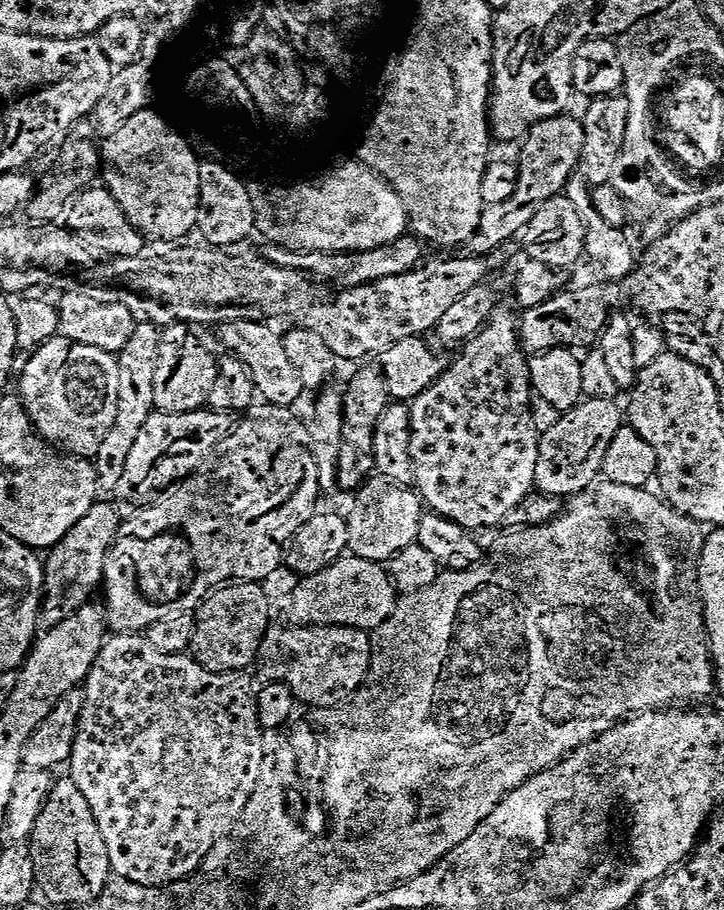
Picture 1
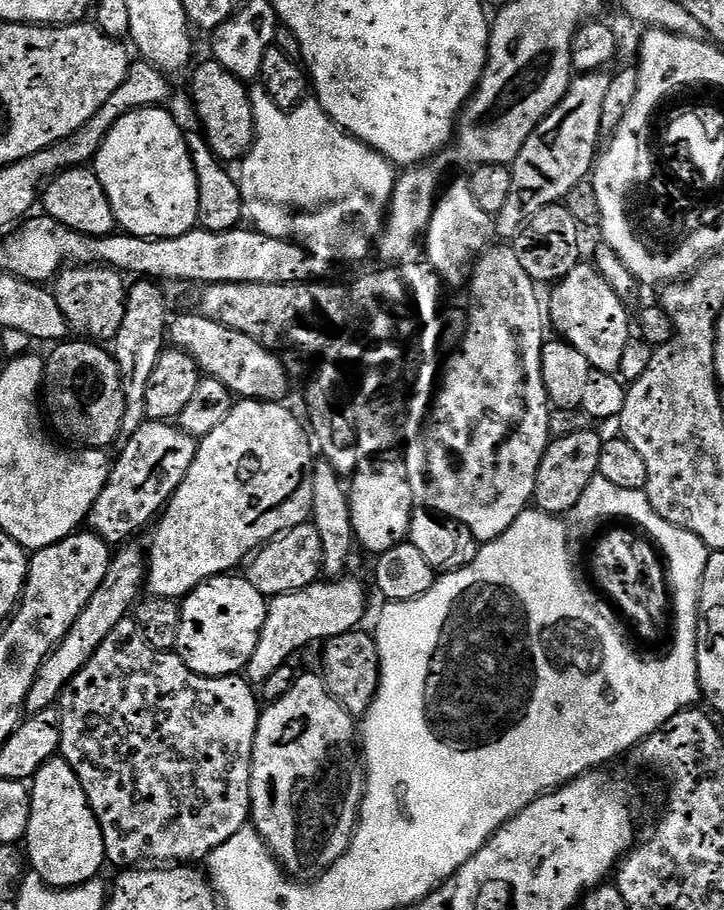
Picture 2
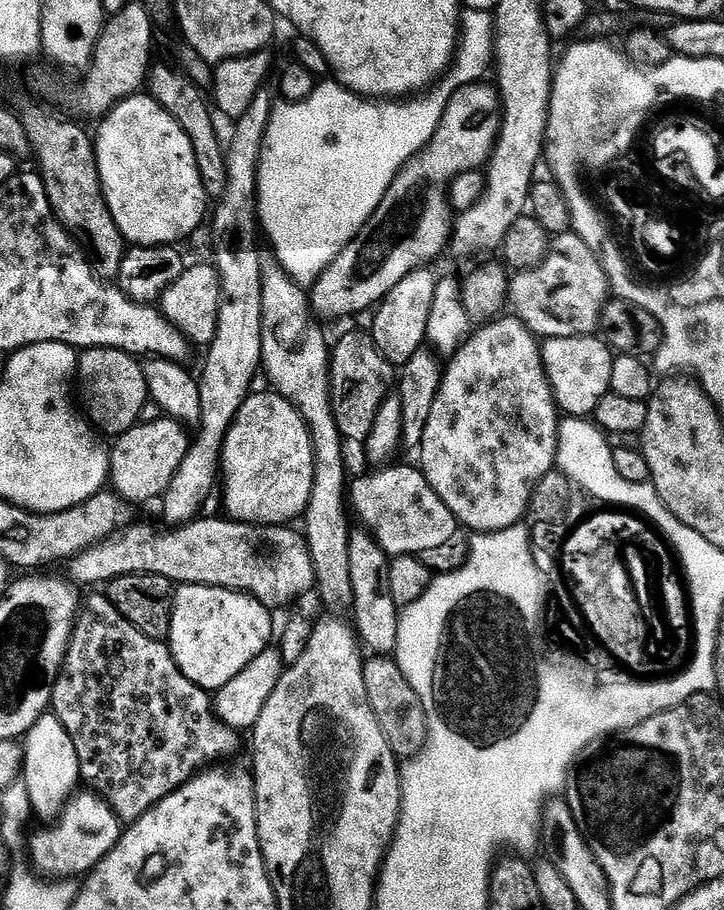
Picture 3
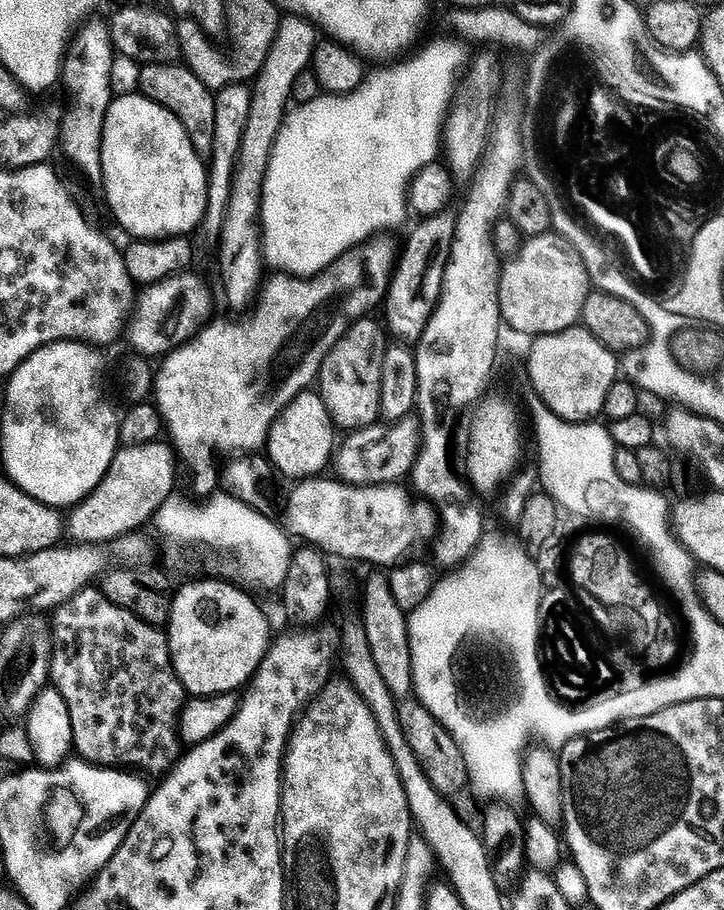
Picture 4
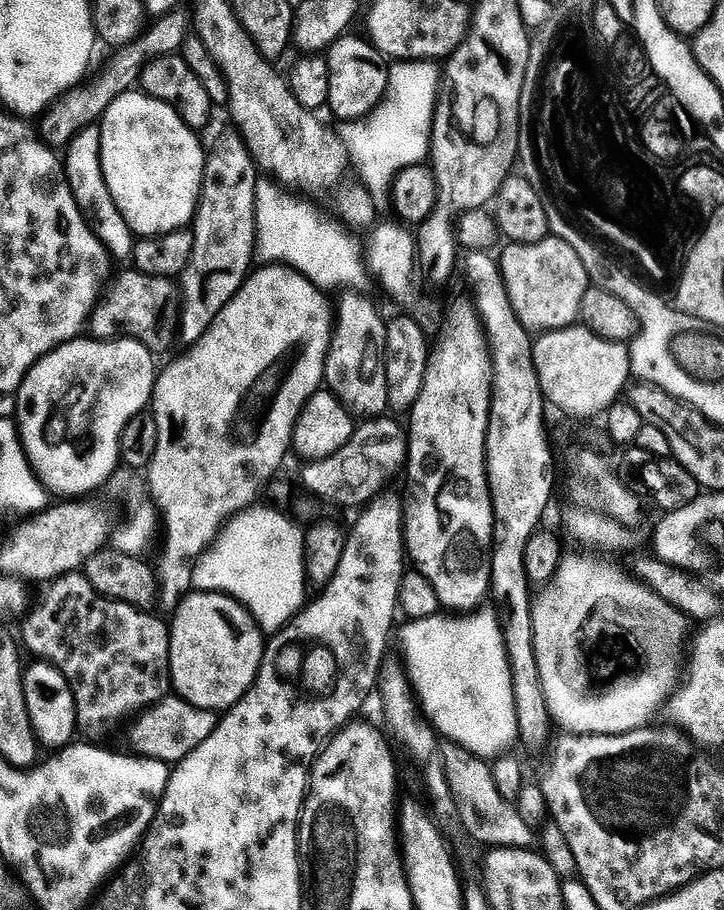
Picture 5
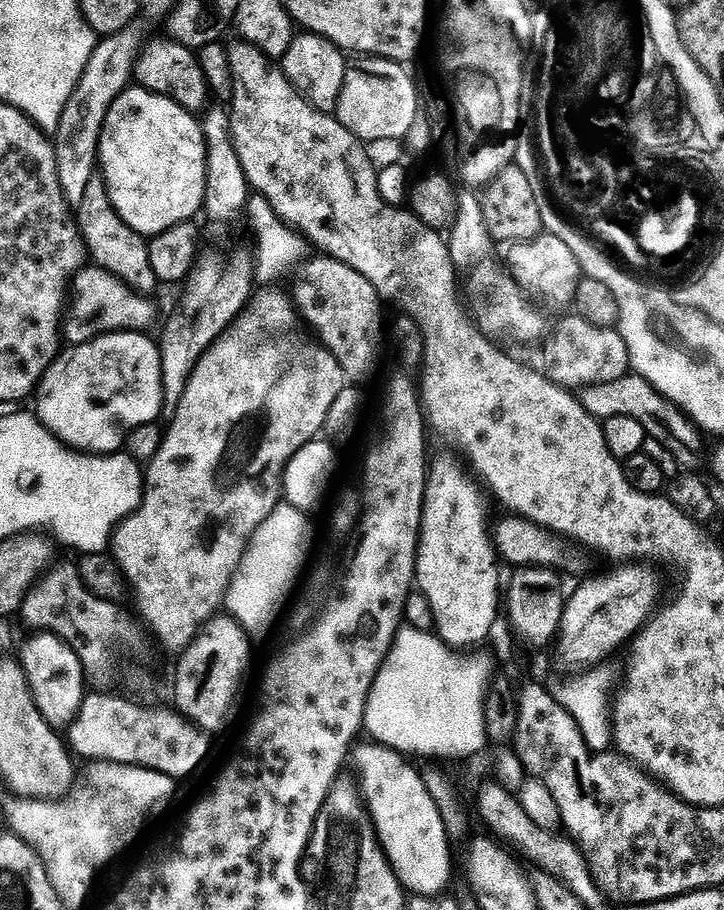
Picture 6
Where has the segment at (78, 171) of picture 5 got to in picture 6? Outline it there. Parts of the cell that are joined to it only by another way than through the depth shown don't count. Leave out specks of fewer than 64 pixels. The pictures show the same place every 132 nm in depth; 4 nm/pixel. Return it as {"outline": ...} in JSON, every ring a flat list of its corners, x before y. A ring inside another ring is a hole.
{"outline":[[93,178,86,186,86,194,82,194,82,202,75,208,74,216,78,223,78,231,84,238,87,255,96,259,93,260,95,267,104,268,139,294,152,294,148,292,158,288,154,270,150,270,148,240,130,226,126,226,126,222,122,222,110,202,108,187,104,185,103,179]]}

